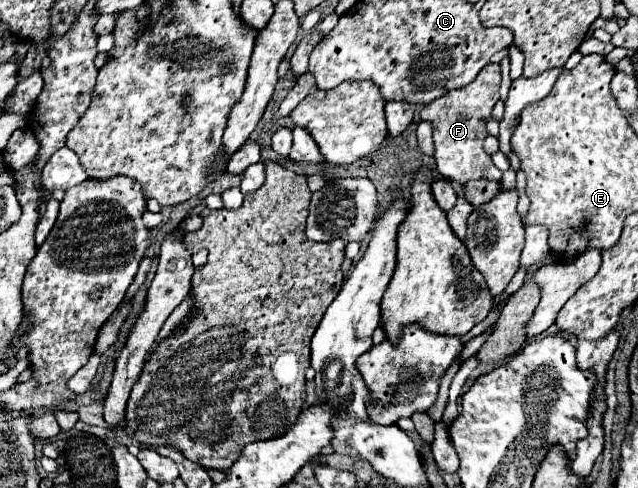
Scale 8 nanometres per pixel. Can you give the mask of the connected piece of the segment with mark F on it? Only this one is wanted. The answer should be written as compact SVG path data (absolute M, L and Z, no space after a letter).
M487 64L481 74L465 88L451 90L445 98L437 98L429 106L421 108L421 120L433 124L433 144L435 144L435 164L437 172L453 182L465 186L469 180L485 178L499 182L502 172L495 167L491 156L483 150L483 140L487 136L487 120L491 118L491 110L499 100L499 84L501 84L501 68L499 64Z

